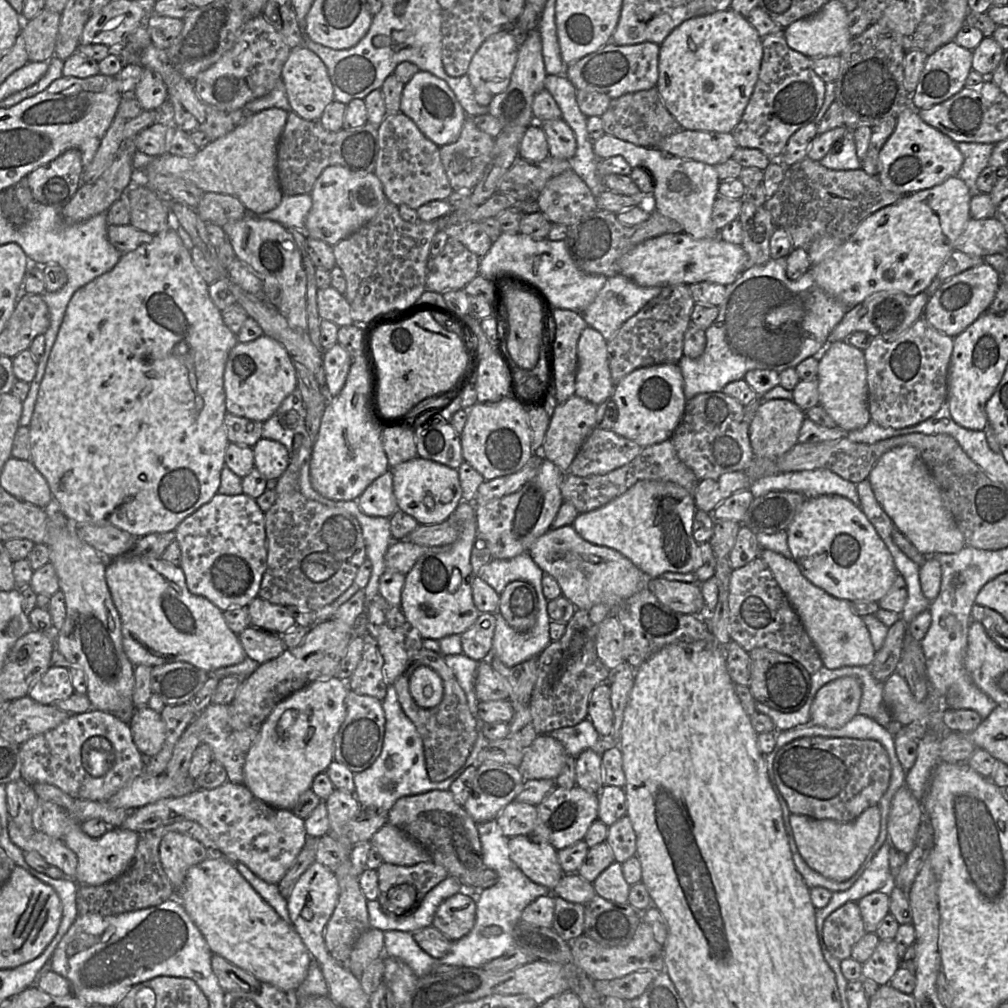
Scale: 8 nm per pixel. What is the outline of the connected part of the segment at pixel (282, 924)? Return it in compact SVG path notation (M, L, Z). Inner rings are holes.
M208 857L204 861L189 868L186 874L185 882L179 892L176 892L176 897L183 905L194 924L197 926L203 937L205 938L209 948L213 954L219 955L235 966L251 973L260 983L270 984L281 990L297 990L306 978L308 968L312 958L305 947L302 939L290 922L284 921L278 913L253 889L253 887L241 876L236 868L230 863L221 858Z

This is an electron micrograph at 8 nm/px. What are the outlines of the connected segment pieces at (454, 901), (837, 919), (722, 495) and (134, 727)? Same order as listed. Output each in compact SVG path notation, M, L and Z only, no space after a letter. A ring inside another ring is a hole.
M463 890L444 900L435 912L432 925L450 941L467 935L476 920L476 897Z
M846 902L834 911L824 923L824 942L833 957L843 961L851 958L854 945L865 935L864 922L857 902Z
M744 471L727 472L716 478L700 480L693 495L696 509L712 514L722 501L735 492L748 489L750 484Z
M148 706L137 708L129 727L133 742L141 754L152 757L161 750L166 728L159 713Z

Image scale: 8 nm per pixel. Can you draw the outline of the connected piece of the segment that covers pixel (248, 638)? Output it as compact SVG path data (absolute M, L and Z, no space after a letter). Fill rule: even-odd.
M252 626L245 628L238 639L246 656L259 665L277 658L287 649L282 635Z

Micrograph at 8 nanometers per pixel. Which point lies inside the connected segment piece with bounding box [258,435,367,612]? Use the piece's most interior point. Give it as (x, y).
(314, 551)

